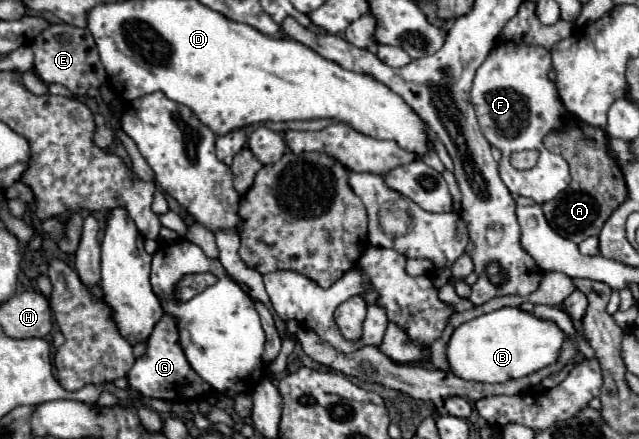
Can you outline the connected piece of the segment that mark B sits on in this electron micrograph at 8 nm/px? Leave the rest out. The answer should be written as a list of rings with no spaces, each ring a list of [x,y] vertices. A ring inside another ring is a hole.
[[[500,308],[460,324],[446,344],[446,360],[450,372],[462,380],[498,384],[508,378],[528,376],[554,362],[558,346],[562,346],[562,334],[554,322],[538,320],[520,308]]]

